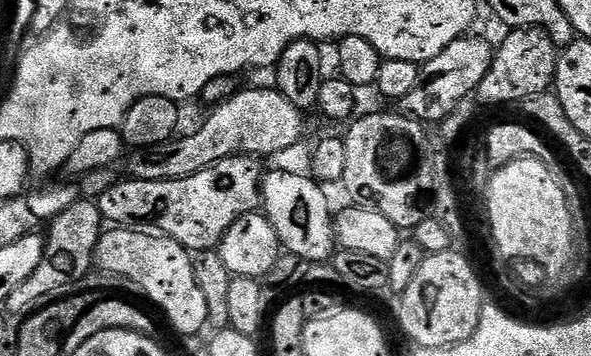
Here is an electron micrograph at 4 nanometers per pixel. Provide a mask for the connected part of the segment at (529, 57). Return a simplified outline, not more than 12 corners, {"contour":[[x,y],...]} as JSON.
{"contour":[[542,28],[497,45],[476,91],[517,105],[551,91],[560,52]]}

